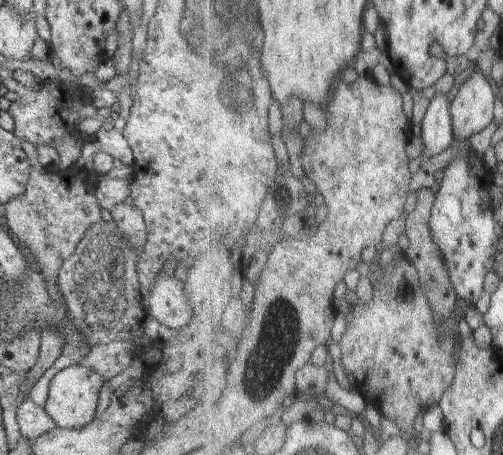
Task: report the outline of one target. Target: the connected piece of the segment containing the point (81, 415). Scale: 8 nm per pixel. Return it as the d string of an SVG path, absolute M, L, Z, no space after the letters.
M69 365L57 371L50 380L47 403L44 409L59 428L76 429L87 426L95 417L99 392L105 380L85 365Z

